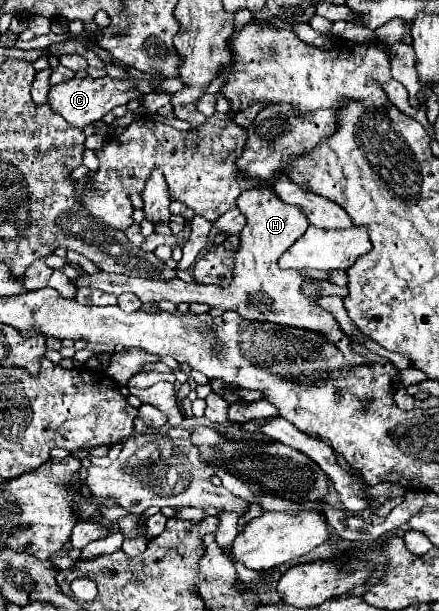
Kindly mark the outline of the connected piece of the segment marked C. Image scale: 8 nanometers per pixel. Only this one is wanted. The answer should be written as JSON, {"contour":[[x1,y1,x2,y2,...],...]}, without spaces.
{"contour":[[110,76,96,78,96,80,94,78,80,78,80,80,72,78,72,80,66,80,66,82,56,84,56,86,50,88,48,104,70,126,86,128,92,122,100,120,104,114,108,114,114,106,128,104,132,98,142,98,144,92,152,92,152,88,146,80,138,80,138,78,128,78,128,80,114,80]]}

